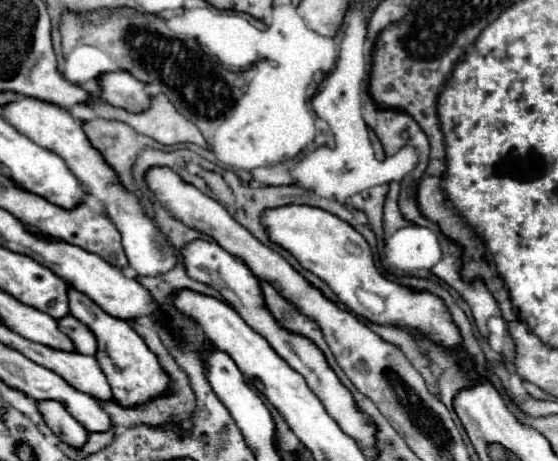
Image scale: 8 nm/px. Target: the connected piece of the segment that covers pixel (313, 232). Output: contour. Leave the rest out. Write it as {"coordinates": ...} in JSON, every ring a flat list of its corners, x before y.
{"coordinates":[[288,204,268,208,260,216,268,238,288,250,302,268,324,280,348,310,362,319,376,324,392,324,420,330,430,340,442,346,458,346,460,334,448,318,448,310,438,296,430,292,414,292,396,282,386,280,374,266,374,258,368,242,348,222,338,216,306,204]]}

